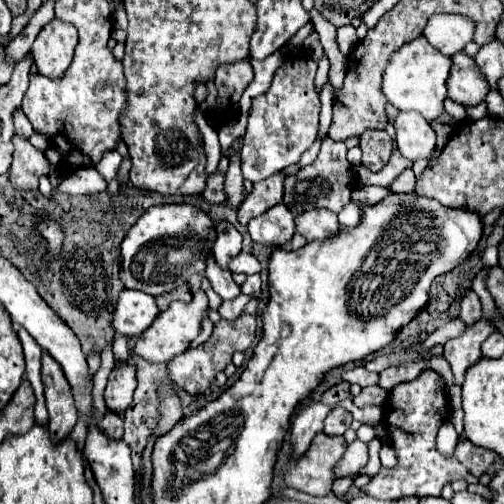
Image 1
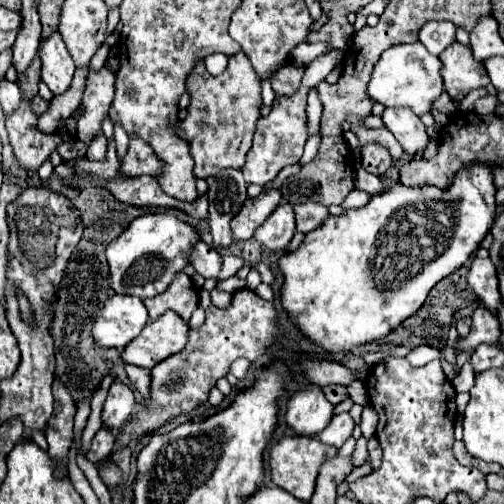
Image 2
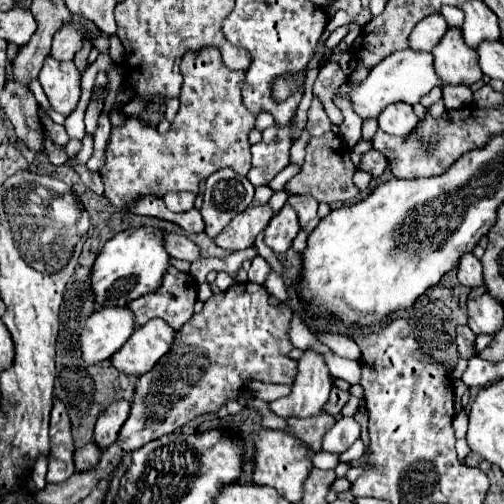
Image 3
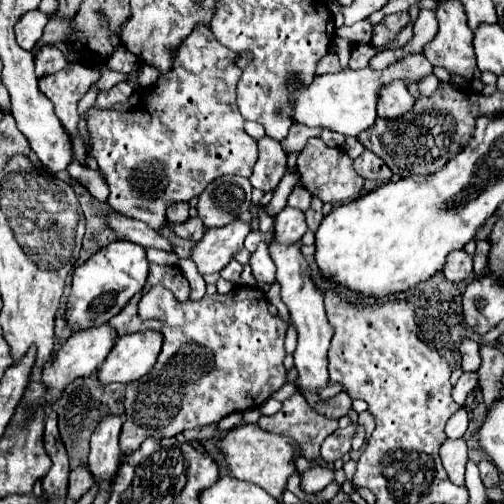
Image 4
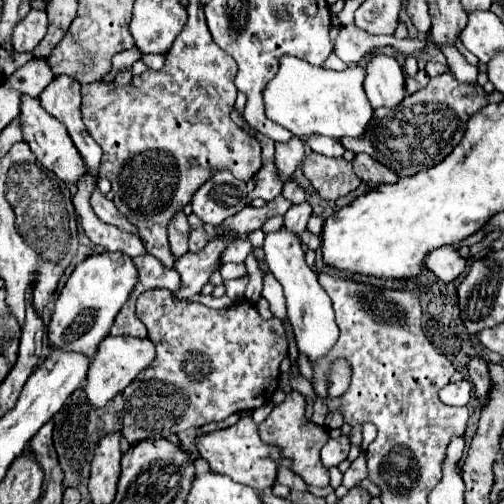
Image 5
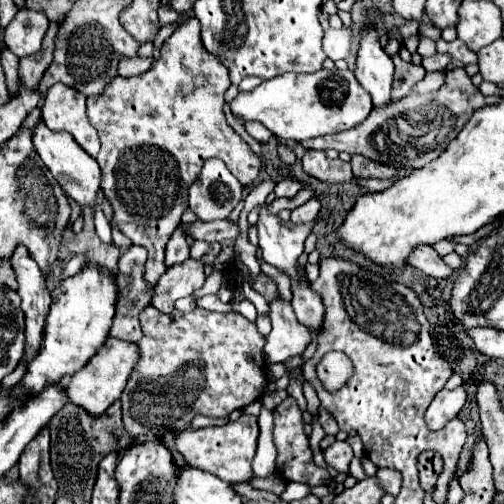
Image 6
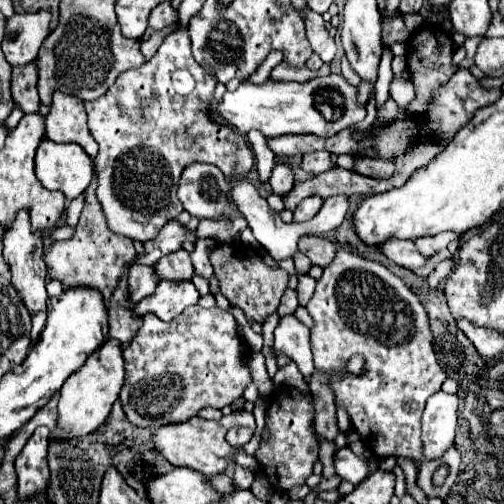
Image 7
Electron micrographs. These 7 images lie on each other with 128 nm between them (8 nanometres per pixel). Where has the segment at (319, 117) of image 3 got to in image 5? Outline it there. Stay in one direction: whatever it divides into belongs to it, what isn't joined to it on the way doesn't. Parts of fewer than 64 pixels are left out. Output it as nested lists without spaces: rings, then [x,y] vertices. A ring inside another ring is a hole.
[[[292,136],[288,142],[284,144],[276,144],[276,152],[274,152],[274,166],[276,166],[276,174],[280,178],[280,182],[286,182],[288,178],[292,178],[296,166],[304,160],[304,144]]]

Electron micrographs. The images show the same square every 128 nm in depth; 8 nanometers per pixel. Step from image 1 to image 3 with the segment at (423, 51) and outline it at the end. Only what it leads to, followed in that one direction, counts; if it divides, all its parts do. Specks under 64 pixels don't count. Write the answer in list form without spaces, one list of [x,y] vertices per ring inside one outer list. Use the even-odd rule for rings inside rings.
[[[400,50],[390,54],[388,58],[384,58],[380,64],[376,64],[372,68],[372,72],[368,74],[368,78],[364,78],[362,82],[354,84],[354,82],[346,82],[336,90],[336,98],[348,98],[352,104],[352,110],[362,118],[378,118],[380,112],[386,108],[386,104],[392,102],[408,102],[408,104],[416,104],[420,102],[420,98],[424,94],[428,94],[434,86],[440,86],[440,78],[436,76],[434,70],[434,58],[430,52],[414,52],[414,50]]]

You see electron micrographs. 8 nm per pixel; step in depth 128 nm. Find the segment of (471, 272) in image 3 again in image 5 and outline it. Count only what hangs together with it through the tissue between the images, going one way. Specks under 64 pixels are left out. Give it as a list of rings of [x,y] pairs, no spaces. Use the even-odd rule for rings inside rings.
[[[444,246],[444,248],[432,250],[428,254],[424,266],[432,274],[436,274],[440,280],[452,282],[454,278],[458,278],[466,270],[466,260],[452,246]]]

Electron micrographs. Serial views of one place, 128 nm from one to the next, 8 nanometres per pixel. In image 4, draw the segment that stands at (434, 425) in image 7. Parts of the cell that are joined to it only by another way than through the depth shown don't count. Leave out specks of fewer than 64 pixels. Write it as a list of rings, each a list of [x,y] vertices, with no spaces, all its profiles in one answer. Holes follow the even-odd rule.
[[[462,374],[460,380],[452,386],[452,398],[454,402],[458,402],[460,406],[464,406],[468,394],[478,386],[478,374]]]

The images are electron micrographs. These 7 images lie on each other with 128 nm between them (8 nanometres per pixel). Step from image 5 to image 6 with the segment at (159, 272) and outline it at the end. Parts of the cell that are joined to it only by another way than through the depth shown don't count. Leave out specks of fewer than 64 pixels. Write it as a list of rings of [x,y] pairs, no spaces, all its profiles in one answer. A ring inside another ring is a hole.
[[[132,246],[120,256],[120,272],[116,276],[118,284],[118,302],[112,322],[110,336],[126,342],[140,342],[142,328],[138,314],[150,304],[152,288],[144,282],[144,264],[148,252],[140,246]]]

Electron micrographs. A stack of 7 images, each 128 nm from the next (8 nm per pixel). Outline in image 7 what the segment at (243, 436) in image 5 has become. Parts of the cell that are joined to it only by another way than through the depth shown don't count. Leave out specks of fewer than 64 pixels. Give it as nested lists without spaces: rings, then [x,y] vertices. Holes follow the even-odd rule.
[[[234,410],[232,414],[228,414],[220,420],[204,420],[200,416],[194,416],[186,422],[180,422],[180,424],[160,426],[152,436],[152,444],[158,450],[158,454],[162,458],[166,458],[172,466],[184,466],[184,468],[192,468],[204,476],[216,476],[216,474],[222,474],[234,466],[232,454],[236,454],[240,450],[240,448],[234,448],[226,442],[226,432],[232,426],[256,428],[256,422],[254,422],[254,416],[246,410]]]

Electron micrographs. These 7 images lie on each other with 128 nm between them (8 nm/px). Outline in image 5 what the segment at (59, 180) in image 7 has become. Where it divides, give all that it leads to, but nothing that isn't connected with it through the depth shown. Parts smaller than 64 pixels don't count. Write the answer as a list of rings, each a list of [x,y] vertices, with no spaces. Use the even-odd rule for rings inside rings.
[[[24,96],[22,98],[22,112],[20,112],[20,124],[22,124],[22,132],[24,132],[24,140],[30,144],[30,150],[36,154],[36,158],[48,168],[52,170],[60,180],[70,182],[70,184],[78,184],[86,174],[88,168],[84,164],[84,160],[80,160],[80,154],[76,152],[76,146],[72,144],[72,138],[68,136],[68,130],[64,128],[64,124],[60,124],[58,120],[54,120],[54,116],[50,116],[42,106],[40,100]],[[98,186],[94,188],[94,192],[92,192],[92,196],[90,196],[90,204],[92,204],[94,214],[96,214],[102,222],[106,222],[106,224],[114,224],[114,226],[118,226],[118,228],[124,230],[124,232],[132,232],[132,234],[136,234],[136,228],[130,226],[130,222],[116,210],[114,202],[110,202],[110,200],[104,198],[104,194],[98,190]]]

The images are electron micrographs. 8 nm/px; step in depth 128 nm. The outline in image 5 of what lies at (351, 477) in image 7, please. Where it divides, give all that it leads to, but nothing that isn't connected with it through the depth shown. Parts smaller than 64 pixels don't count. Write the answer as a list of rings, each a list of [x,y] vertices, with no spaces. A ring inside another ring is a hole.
[[[346,436],[340,438],[330,438],[324,446],[322,446],[322,464],[326,468],[338,466],[340,462],[344,462],[348,458],[348,450],[350,450],[350,440]]]

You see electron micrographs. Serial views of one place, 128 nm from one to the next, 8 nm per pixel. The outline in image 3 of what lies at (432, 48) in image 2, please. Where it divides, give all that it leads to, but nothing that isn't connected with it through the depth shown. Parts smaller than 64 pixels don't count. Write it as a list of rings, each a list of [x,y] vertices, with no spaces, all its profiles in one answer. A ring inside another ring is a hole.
[[[432,14],[414,26],[414,30],[408,38],[408,48],[416,50],[416,52],[430,52],[440,42],[440,38],[444,36],[446,30],[448,30],[448,24],[446,24],[444,16]]]

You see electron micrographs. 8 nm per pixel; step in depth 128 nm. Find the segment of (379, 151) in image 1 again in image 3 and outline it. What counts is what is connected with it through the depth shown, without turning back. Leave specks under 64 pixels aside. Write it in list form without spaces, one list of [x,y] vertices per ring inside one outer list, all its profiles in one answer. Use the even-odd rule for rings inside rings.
[[[368,150],[362,156],[362,162],[360,162],[358,168],[364,170],[364,172],[368,172],[368,174],[372,174],[372,176],[382,176],[384,170],[386,170],[386,166],[388,166],[388,162],[386,162],[386,158],[380,152]]]

